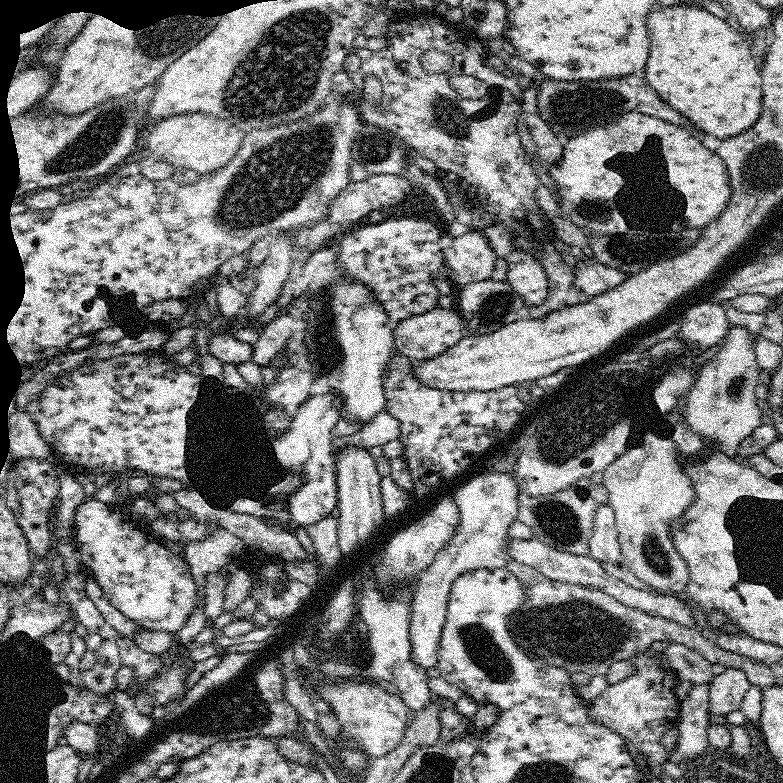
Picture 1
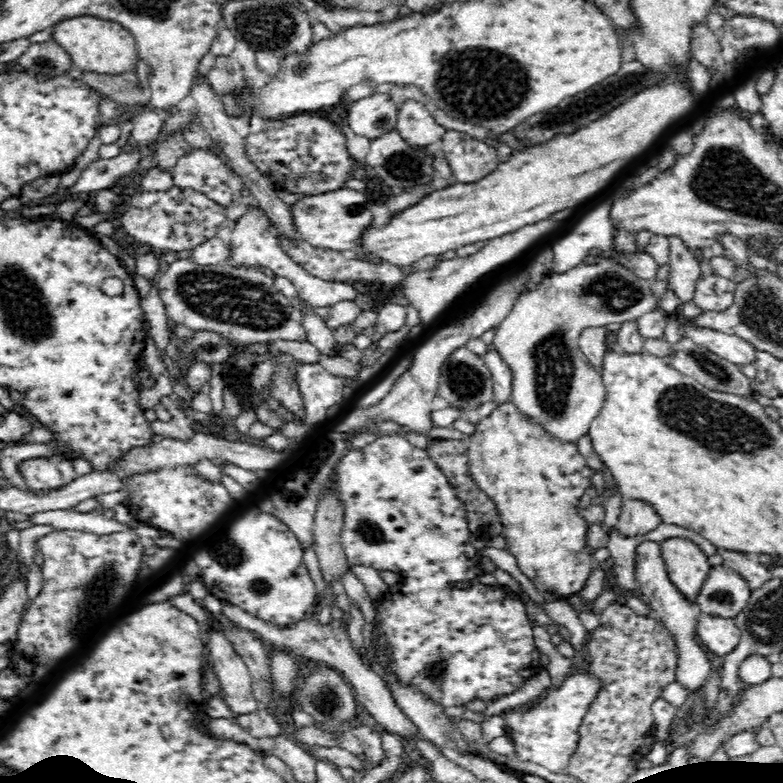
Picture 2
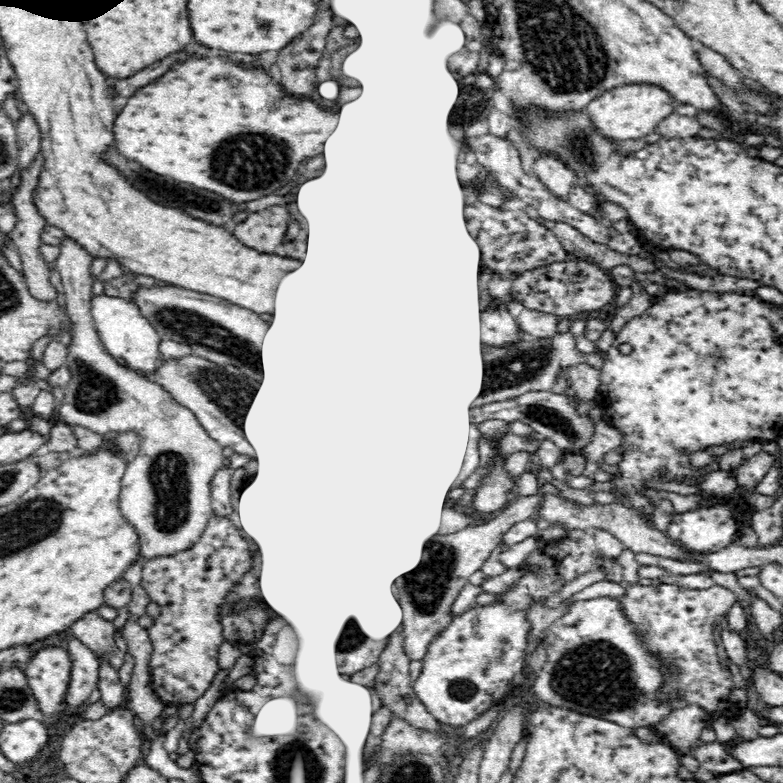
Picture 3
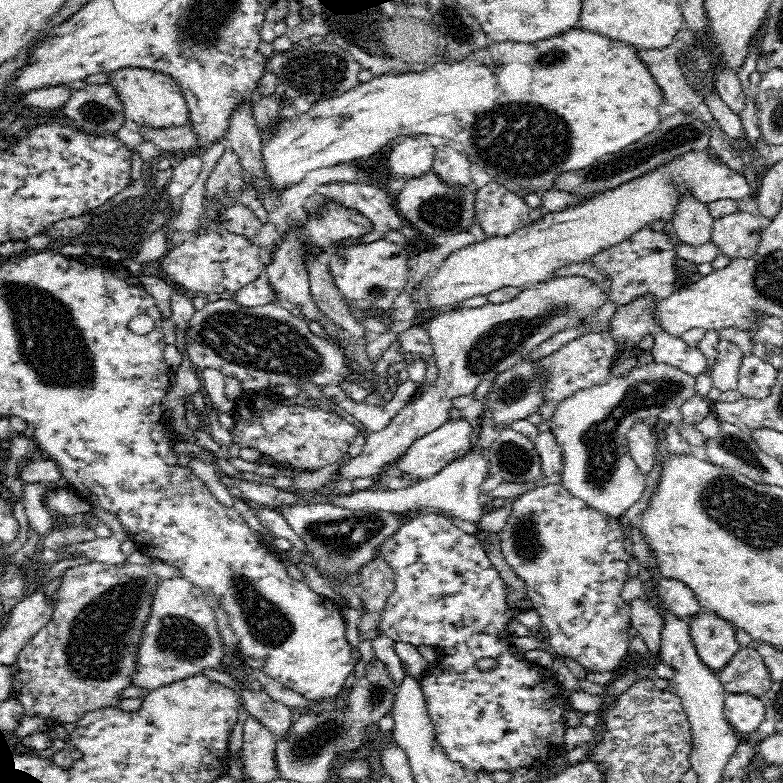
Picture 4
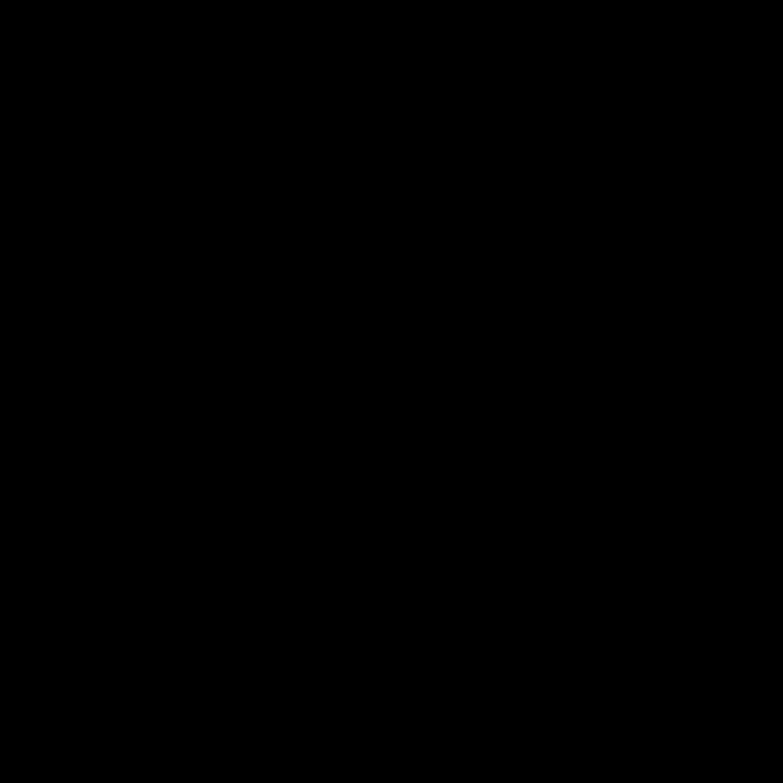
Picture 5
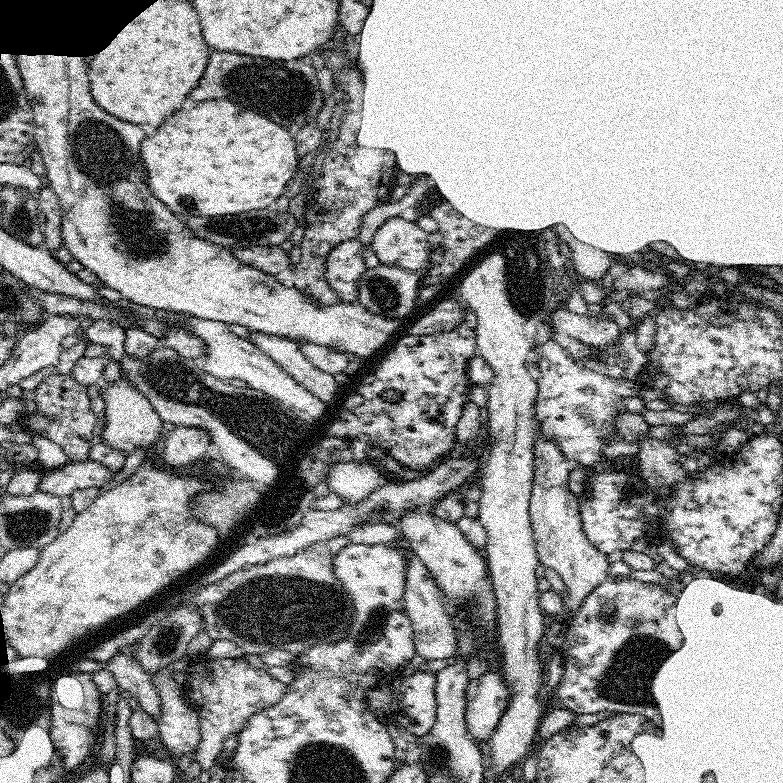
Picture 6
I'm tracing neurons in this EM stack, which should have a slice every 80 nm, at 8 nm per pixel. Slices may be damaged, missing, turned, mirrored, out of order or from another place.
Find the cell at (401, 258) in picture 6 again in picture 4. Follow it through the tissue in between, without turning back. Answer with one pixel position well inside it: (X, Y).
(415, 157)

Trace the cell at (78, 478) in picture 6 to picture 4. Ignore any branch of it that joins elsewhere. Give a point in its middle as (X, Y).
(781, 448)

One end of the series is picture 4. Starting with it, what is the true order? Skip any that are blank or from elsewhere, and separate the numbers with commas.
4, 2, 3, 1, 6

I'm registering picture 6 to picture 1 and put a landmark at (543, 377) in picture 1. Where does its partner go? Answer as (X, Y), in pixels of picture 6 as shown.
(339, 358)

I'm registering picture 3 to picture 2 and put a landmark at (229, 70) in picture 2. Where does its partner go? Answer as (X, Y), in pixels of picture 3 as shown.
(497, 143)

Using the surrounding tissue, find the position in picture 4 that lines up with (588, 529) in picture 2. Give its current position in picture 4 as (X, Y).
(622, 612)

